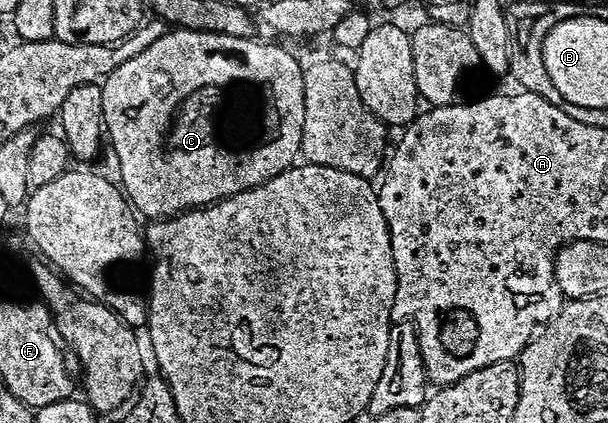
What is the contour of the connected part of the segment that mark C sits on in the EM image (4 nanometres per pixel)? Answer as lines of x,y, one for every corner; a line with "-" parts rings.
176,29
171,34
166,33
158,37
158,41
154,41
154,45
150,45
149,50
142,49
138,57
130,57
126,65
118,65
114,73
110,73
102,80
104,117
112,117
112,119
132,119
134,117
136,123
140,117
140,131
136,131
136,155
132,157
132,161
136,161
134,183
127,183
123,190
127,192
129,203
145,220
148,218
148,221
159,221
193,207
208,207
211,203
218,203
221,199
228,199
232,195
270,181
275,175
282,173
297,162
304,124
304,67
286,48
279,47
276,43
260,42
259,38
239,39
209,31

